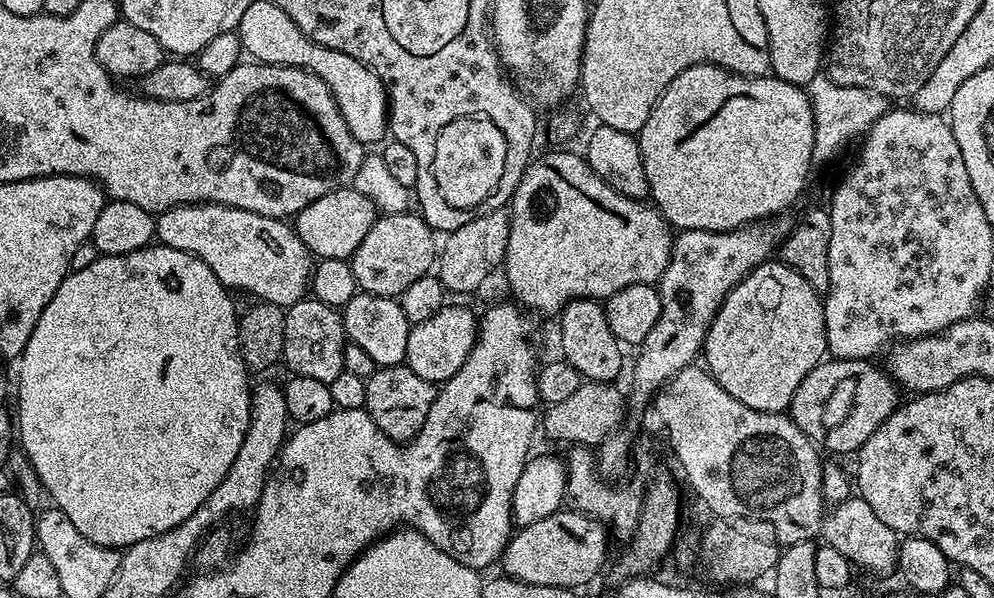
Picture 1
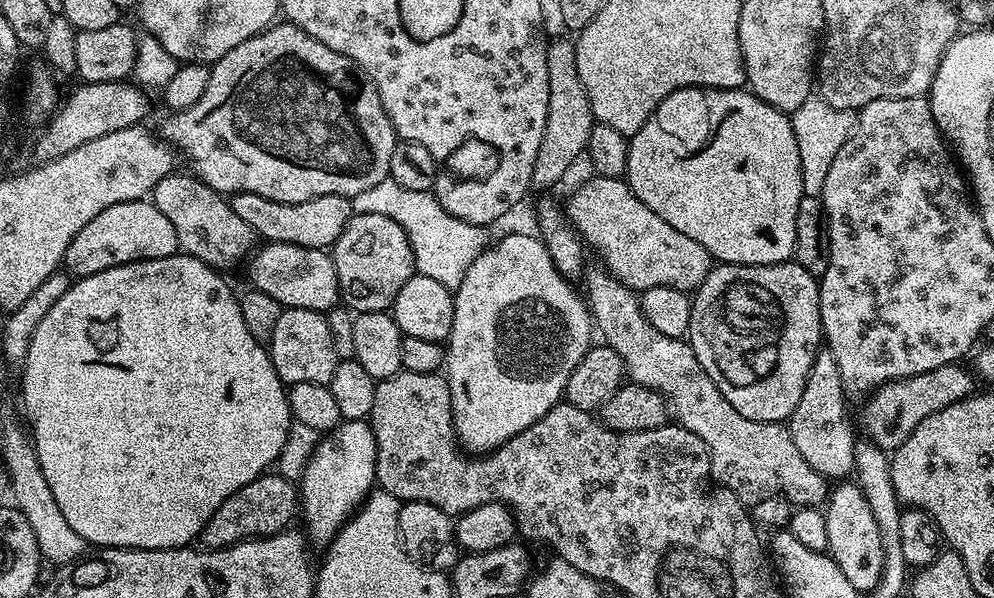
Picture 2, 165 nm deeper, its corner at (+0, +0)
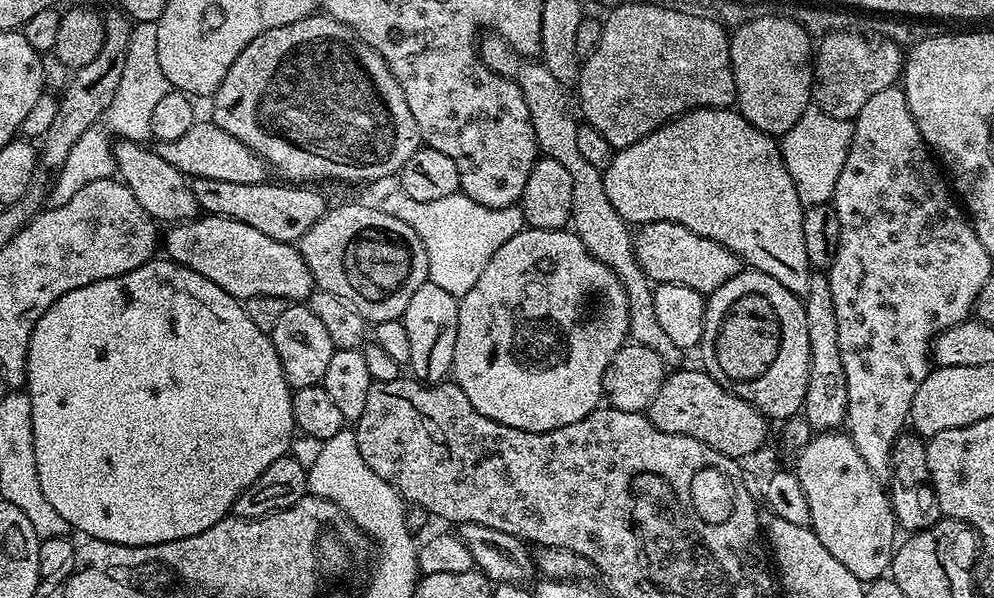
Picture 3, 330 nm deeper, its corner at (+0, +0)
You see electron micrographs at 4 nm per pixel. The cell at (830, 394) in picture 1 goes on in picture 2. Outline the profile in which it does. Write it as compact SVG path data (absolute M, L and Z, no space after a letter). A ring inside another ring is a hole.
M959 363L938 366L938 370L926 370L926 374L914 374L910 378L892 380L889 384L881 384L875 392L867 397L868 432L867 439L885 450L895 450L914 434L914 426L930 414L938 410L946 410L946 406L954 406L954 402L964 400L973 395L972 380L974 376Z

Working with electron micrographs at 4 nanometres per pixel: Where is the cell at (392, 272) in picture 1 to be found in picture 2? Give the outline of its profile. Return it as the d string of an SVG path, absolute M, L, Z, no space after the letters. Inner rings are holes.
M354 214L332 245L330 255L338 270L343 303L353 313L388 312L398 290L414 275L416 263L406 230L382 214Z

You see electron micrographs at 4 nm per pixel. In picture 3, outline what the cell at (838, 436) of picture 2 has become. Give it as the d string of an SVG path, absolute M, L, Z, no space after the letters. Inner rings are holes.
M823 271L812 272L803 301L811 362L802 415L806 417L813 431L836 430L843 425L847 417L846 378L841 351L838 348L838 322L834 313L834 300L831 297L828 277Z

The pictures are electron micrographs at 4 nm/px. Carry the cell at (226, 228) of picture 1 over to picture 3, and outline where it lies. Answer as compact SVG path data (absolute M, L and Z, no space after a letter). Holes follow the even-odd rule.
M117 139L112 145L112 156L116 160L119 179L130 190L130 194L138 198L138 206L142 206L142 210L146 210L146 214L153 220L165 220L165 225L171 226L196 219L198 205L184 173L163 160L159 151L152 149L151 152L148 146L135 140Z

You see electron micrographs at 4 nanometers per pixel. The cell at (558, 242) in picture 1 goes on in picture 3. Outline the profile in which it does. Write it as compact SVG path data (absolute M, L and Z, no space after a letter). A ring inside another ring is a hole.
M665 220L639 225L634 232L634 251L640 269L647 274L649 281L690 286L705 294L718 290L722 282L730 282L734 274L742 271L740 257L724 244L702 238L702 234L694 234L694 230L686 230L686 226Z

